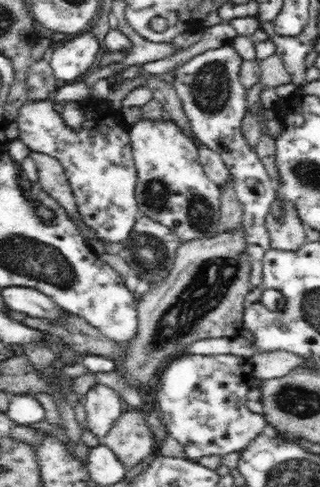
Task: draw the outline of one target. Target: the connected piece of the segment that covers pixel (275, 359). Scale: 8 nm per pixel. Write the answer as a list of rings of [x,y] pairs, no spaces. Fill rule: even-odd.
[[[284,350],[257,352],[247,359],[254,377],[261,380],[280,378],[295,367],[304,365],[304,357]]]

